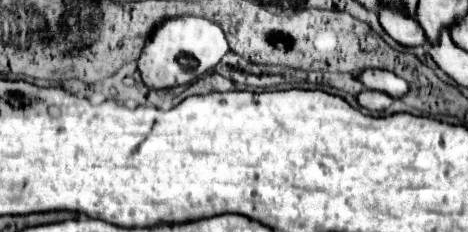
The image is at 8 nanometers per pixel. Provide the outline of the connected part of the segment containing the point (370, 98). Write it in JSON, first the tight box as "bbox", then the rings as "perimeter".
{"bbox":[356,90,394,112],"perimeter":[[[362,90],[362,92],[356,96],[356,100],[358,100],[358,104],[360,104],[362,108],[372,110],[372,112],[382,112],[382,110],[386,110],[386,108],[394,102],[392,96],[388,96],[388,94],[384,94],[384,92],[376,92],[376,90]]]}

